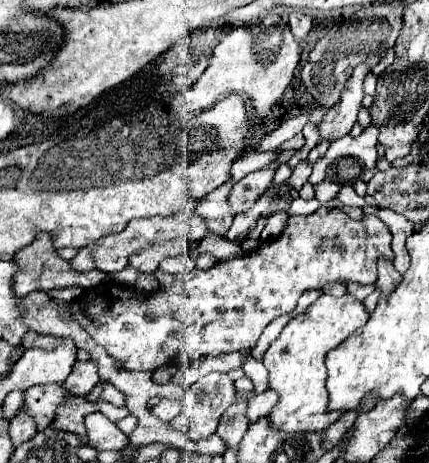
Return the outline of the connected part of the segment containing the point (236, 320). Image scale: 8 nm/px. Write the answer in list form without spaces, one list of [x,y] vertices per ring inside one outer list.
[[[319,209],[311,215],[299,215],[299,217],[289,217],[287,219],[287,227],[281,231],[281,235],[269,243],[261,243],[255,251],[247,251],[243,253],[241,257],[235,257],[231,261],[221,261],[217,263],[215,267],[203,271],[203,269],[195,269],[187,275],[175,275],[173,283],[169,287],[161,287],[159,291],[155,291],[153,295],[151,293],[141,293],[141,291],[135,291],[133,287],[125,287],[125,285],[119,285],[115,281],[107,281],[107,283],[101,283],[93,289],[89,289],[85,295],[83,295],[83,301],[73,305],[71,311],[73,315],[77,317],[77,321],[81,323],[81,327],[95,339],[95,343],[99,343],[113,359],[123,359],[125,363],[125,369],[129,371],[155,371],[157,367],[161,365],[187,365],[189,361],[195,361],[199,357],[205,357],[205,355],[225,355],[225,353],[233,353],[233,351],[251,351],[255,345],[257,345],[257,339],[261,337],[263,329],[279,315],[285,315],[285,313],[291,313],[297,305],[297,299],[303,291],[309,291],[309,289],[323,289],[325,283],[333,283],[333,281],[343,281],[343,283],[361,283],[361,285],[367,285],[367,283],[375,283],[377,281],[377,259],[389,259],[393,261],[393,251],[391,251],[391,231],[389,227],[375,215],[369,215],[369,217],[363,217],[363,219],[351,219],[349,215],[345,215],[341,209]]]

